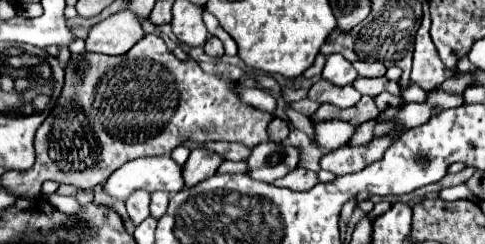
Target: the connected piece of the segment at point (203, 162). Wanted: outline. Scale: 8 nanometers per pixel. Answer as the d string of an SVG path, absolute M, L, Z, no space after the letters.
M205 148L191 150L191 156L183 168L185 186L195 186L201 180L213 176L217 172L217 168L221 166L221 162L223 162L223 158L219 158L219 154L215 154L215 152L209 152Z

